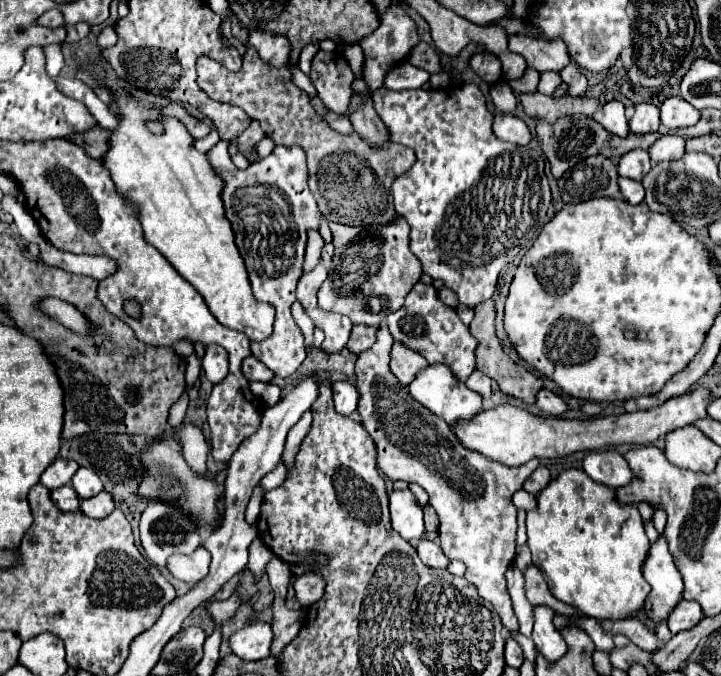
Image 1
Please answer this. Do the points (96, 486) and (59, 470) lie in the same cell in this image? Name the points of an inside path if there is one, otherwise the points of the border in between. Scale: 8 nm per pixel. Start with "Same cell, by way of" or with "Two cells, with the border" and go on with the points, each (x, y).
Two cells, with the border (70, 484), (72, 477), (74, 477), (76, 471), (78, 471), (78, 469), (81, 466)

